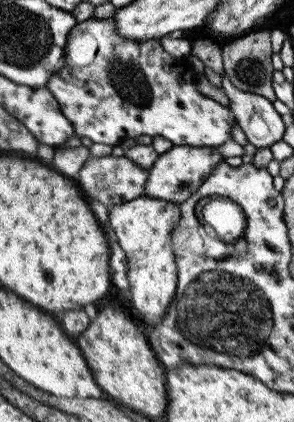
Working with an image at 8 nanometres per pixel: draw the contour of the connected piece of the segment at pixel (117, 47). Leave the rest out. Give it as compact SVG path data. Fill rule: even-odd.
M93 17L72 27L68 33L64 66L51 75L45 88L53 94L61 113L72 123L74 135L89 137L93 143L117 146L127 138L161 135L174 146L218 148L232 137L236 119L227 106L197 90L198 75L187 56L176 58L167 54L158 39L135 43L118 34L113 18Z

